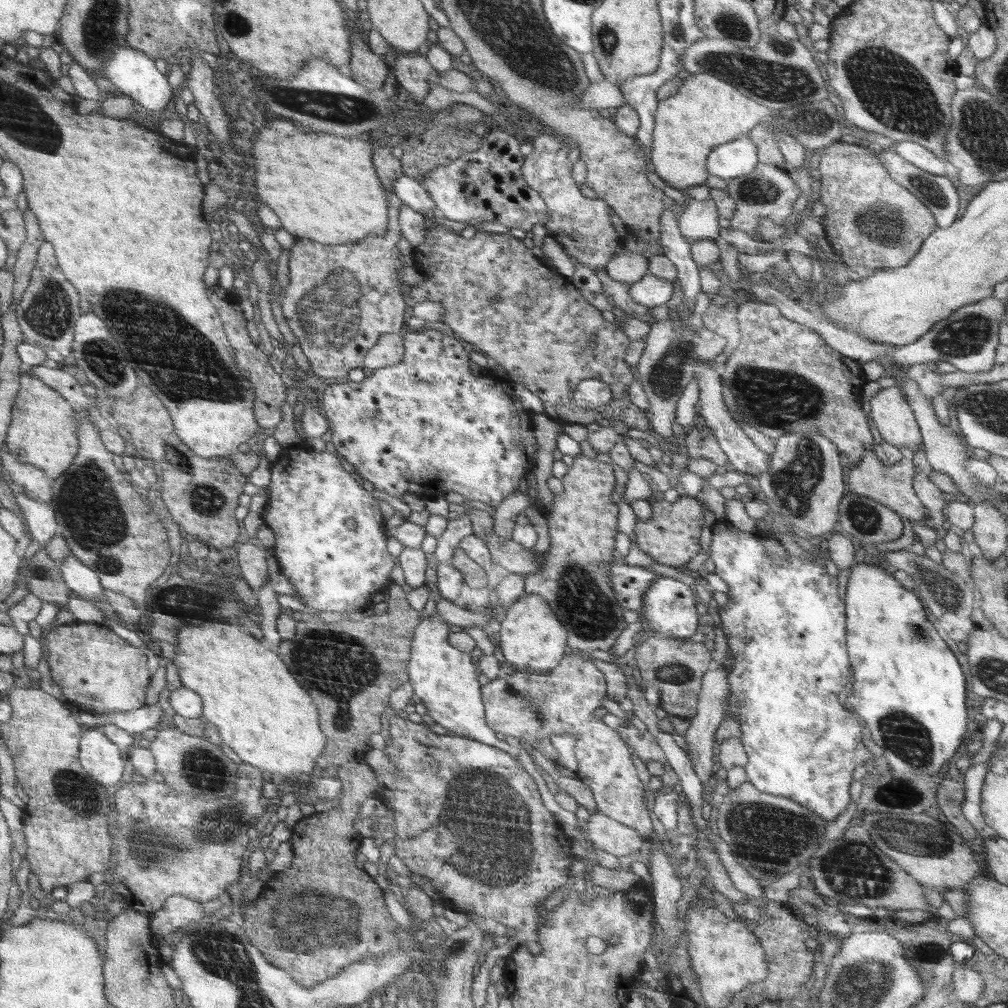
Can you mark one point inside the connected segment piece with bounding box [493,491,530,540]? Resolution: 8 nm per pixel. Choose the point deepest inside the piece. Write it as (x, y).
(505, 514)

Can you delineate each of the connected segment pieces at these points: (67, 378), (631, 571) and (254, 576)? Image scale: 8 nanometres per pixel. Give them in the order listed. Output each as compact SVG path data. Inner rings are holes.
M44 365L36 367L24 367L22 372L36 376L40 382L46 383L53 390L58 391L66 400L68 400L74 408L86 408L90 412L96 405L96 399L91 399L84 394L80 385L76 383L74 376L67 374L62 368L50 369Z
M616 561L609 566L610 586L613 586L617 601L626 610L641 612L646 589L652 586L656 577L659 577L656 573L641 566Z
M244 539L237 547L233 548L233 554L241 577L255 592L258 592L259 588L270 577L267 570L265 549L255 541Z

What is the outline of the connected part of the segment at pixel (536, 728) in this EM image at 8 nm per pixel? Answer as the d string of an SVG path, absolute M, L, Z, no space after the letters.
M572 649L565 657L562 657L557 668L548 672L530 673L517 670L513 675L501 675L492 679L490 683L481 688L481 693L484 695L486 722L497 732L530 742L534 748L540 750L541 754L552 762L557 761L559 754L550 742L551 736L553 734L574 735L577 738L574 754L576 762L579 764L577 776L592 790L597 812L636 830L642 836L650 836L652 820L650 820L650 814L642 802L644 786L642 786L640 778L636 776L636 768L632 764L630 752L626 750L627 744L624 744L617 729L612 730L607 725L604 726L600 717L592 718L590 716L600 706L600 698L604 698L607 694L604 676L594 668L594 664L590 660L586 660L586 657L590 657L590 652Z

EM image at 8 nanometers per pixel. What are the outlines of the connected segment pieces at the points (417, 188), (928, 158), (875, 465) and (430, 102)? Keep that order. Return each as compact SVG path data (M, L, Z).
M400 175L393 184L393 193L402 199L404 205L417 210L419 213L437 212L436 203L430 198L427 189L408 175Z
M902 141L896 147L896 153L906 159L910 164L931 172L932 174L942 176L950 173L948 162L943 158L938 158L930 150L916 142Z
M865 449L860 462L851 471L846 471L846 489L852 493L866 496L878 503L883 504L900 514L908 520L916 520L921 523L922 518L927 514L927 509L922 502L916 497L913 488L913 476L915 475L915 466L908 459L901 459L894 465L886 467L878 459L876 452Z
M432 86L430 92L425 94L424 102L431 110L443 110L455 103L464 103L472 106L478 106L478 110L486 112L486 114L493 114L494 104L480 96L477 92L456 92L455 90L448 90L443 86Z

